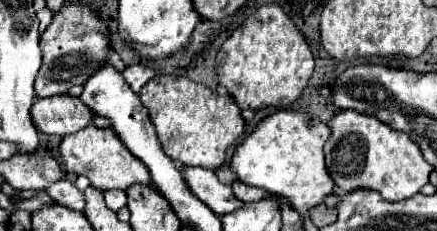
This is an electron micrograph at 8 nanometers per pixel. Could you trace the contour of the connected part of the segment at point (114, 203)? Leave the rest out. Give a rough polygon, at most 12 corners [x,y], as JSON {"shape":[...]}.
{"shape":[[104,192],[110,210],[118,212],[126,206],[126,192]]}

